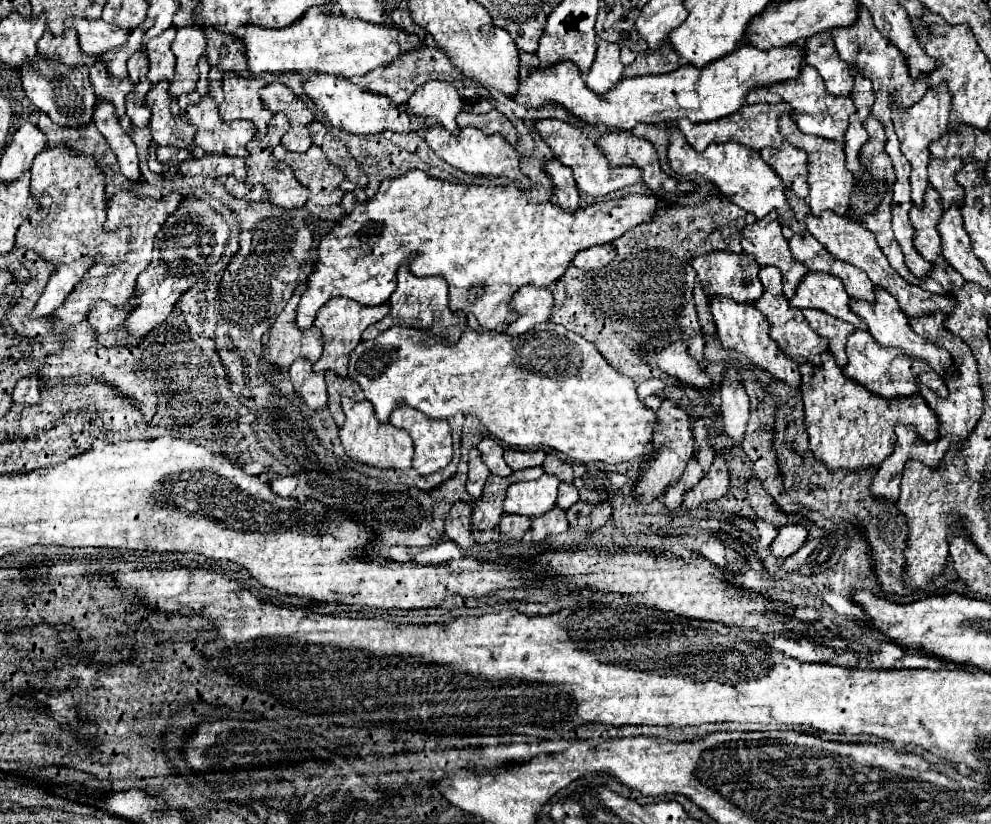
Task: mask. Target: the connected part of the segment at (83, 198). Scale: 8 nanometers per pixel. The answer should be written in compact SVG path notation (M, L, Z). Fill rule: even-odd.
M58 145L56 149L44 149L32 163L32 185L30 191L34 197L40 197L48 193L52 197L50 213L46 219L34 223L24 221L18 229L16 245L28 247L32 251L38 251L48 263L52 265L64 265L80 259L118 259L126 253L130 229L116 229L106 231L104 219L106 219L106 181L104 173L98 167L96 159L92 155L78 155L76 151L68 149L66 145Z

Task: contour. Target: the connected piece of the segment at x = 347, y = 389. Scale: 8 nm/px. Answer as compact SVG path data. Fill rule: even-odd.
M326 373L326 385L328 385L328 409L336 425L340 427L344 423L340 399L350 397L354 401L362 401L364 393L362 389L358 389L358 383L352 377L334 377L334 373Z

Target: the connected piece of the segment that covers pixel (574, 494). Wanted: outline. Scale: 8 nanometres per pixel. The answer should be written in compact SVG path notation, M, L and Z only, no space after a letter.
M560 483L558 489L557 505L568 510L574 503L578 501L578 491L572 483Z

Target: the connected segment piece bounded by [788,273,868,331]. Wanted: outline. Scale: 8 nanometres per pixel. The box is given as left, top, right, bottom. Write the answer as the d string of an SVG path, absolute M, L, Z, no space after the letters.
M806 273L798 285L798 291L788 303L798 309L806 309L806 307L820 309L836 319L852 323L856 329L868 331L862 319L850 313L848 299L850 297L838 277L830 273Z

